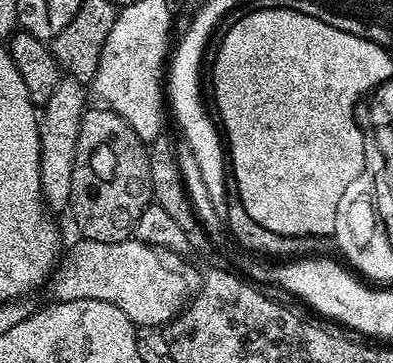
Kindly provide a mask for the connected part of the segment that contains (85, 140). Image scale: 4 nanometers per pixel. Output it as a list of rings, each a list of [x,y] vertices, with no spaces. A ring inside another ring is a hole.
[[[88,108],[83,111],[81,128],[77,136],[77,156],[73,160],[73,184],[71,185],[71,205],[69,214],[75,217],[75,226],[88,242],[128,241],[135,233],[137,220],[141,220],[141,212],[152,205],[151,193],[151,156],[148,147],[129,128],[129,124],[117,112],[106,108]]]

